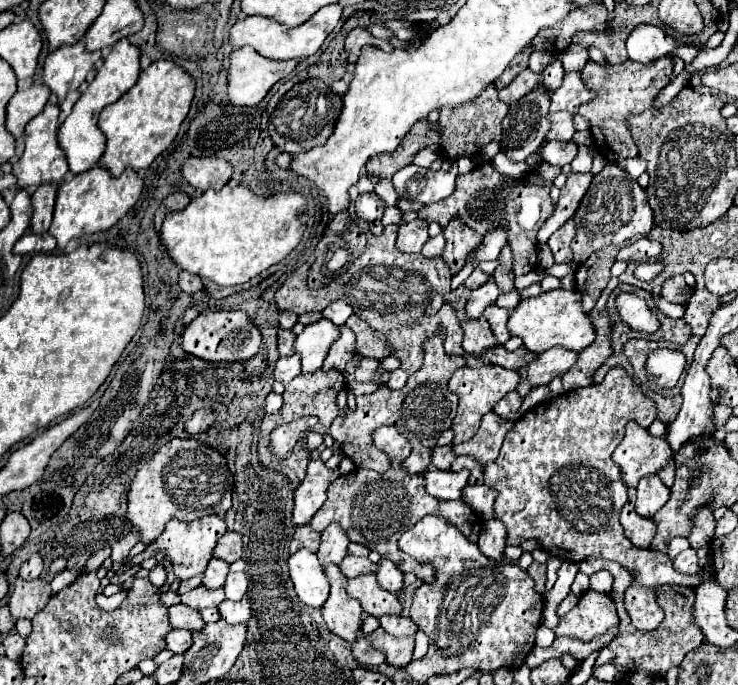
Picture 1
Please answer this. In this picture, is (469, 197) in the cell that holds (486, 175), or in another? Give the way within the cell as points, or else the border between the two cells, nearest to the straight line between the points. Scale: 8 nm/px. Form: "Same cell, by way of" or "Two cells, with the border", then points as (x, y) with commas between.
Same cell, by way of (475, 184)

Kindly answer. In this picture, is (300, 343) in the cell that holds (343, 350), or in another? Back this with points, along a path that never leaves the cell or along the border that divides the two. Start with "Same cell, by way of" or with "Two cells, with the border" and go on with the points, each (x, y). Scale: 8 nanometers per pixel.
Two cells, with the border (322, 369), (324, 361), (327, 359), (327, 356), (329, 355), (329, 350), (331, 349), (331, 346), (334, 345), (334, 343), (340, 338), (340, 326)

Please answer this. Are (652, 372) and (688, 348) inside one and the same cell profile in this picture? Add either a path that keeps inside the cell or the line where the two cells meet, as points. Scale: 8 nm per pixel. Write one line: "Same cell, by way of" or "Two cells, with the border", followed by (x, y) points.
Two cells, with the border (669, 348), (671, 350), (680, 350), (680, 352), (682, 352), (686, 357), (686, 369), (682, 373), (681, 377)

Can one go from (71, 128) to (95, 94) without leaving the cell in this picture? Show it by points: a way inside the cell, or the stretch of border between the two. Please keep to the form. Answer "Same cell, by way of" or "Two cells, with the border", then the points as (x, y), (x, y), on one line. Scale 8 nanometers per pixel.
Same cell, by way of (79, 111)

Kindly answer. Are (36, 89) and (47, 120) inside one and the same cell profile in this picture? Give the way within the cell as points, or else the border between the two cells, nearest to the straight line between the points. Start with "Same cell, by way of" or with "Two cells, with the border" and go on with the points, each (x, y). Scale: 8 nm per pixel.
Two cells, with the border (24, 135), (27, 124), (35, 116), (43, 112), (47, 102), (50, 102), (52, 99)

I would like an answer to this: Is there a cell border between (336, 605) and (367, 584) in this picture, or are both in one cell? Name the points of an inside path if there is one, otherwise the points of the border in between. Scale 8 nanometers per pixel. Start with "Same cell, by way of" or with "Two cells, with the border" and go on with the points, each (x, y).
Two cells, with the border (348, 579), (346, 587), (347, 594), (349, 594), (351, 598), (354, 598), (355, 600), (358, 600), (361, 603), (365, 615)

